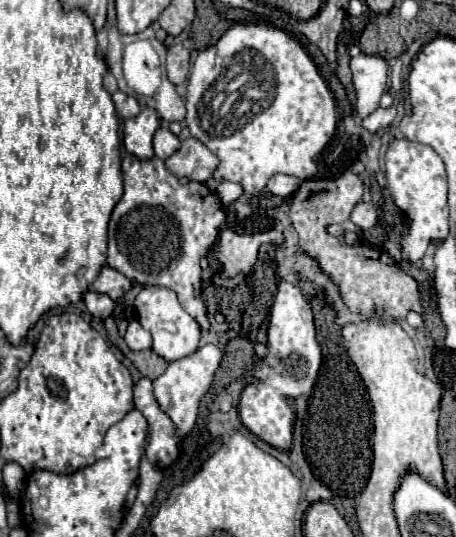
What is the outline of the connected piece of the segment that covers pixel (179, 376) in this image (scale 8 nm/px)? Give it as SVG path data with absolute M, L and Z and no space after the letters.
M206 343L196 353L180 359L180 361L172 361L168 365L168 369L164 371L164 375L160 375L158 379L154 379L154 395L156 395L156 401L170 415L170 419L174 421L180 437L188 435L190 429L194 427L196 417L198 417L200 399L204 397L204 393L212 385L214 373L220 367L220 361L222 361L222 353L224 353L222 347L218 347L214 343Z

